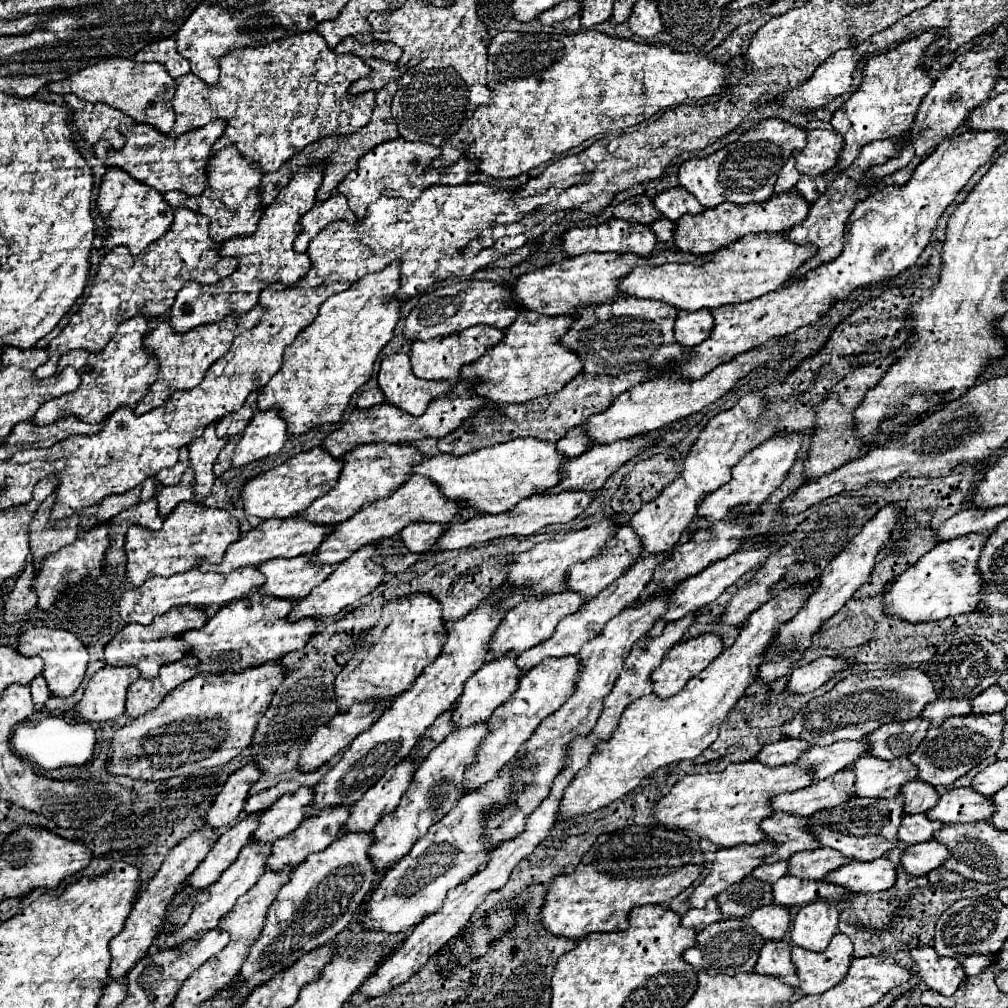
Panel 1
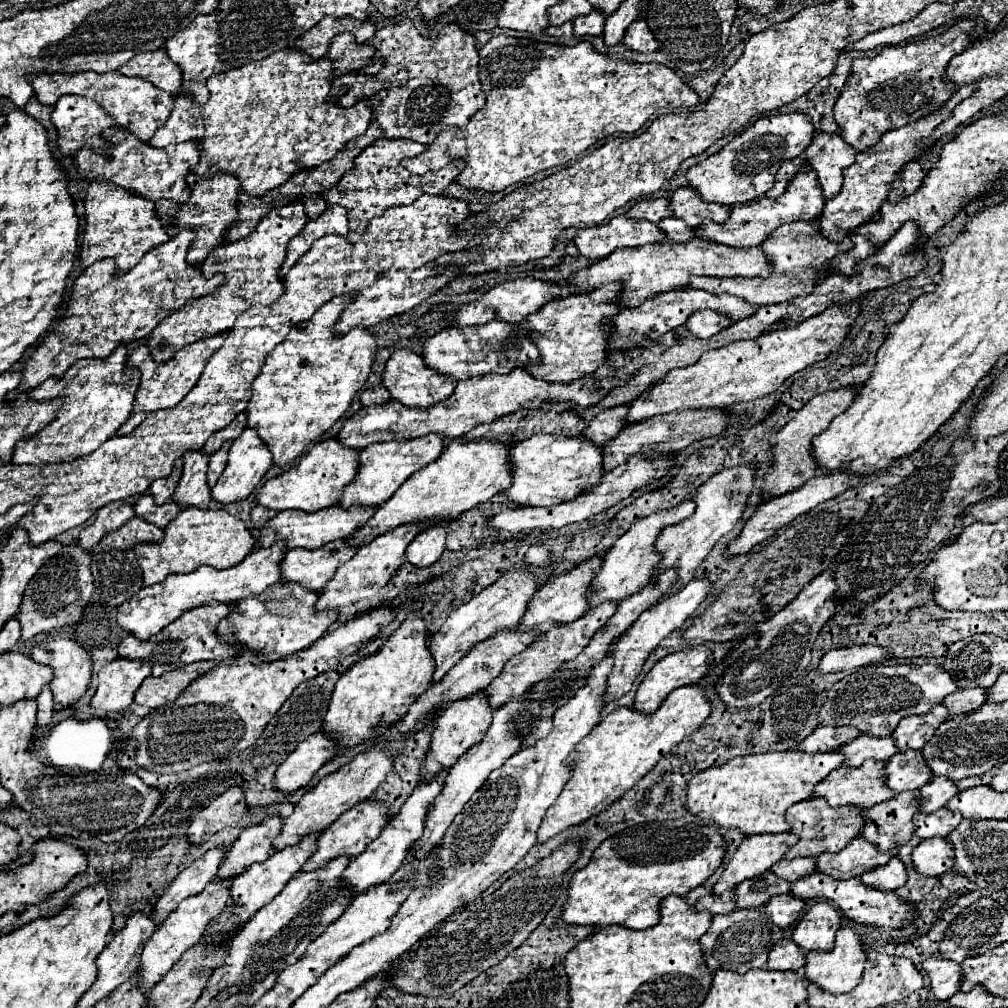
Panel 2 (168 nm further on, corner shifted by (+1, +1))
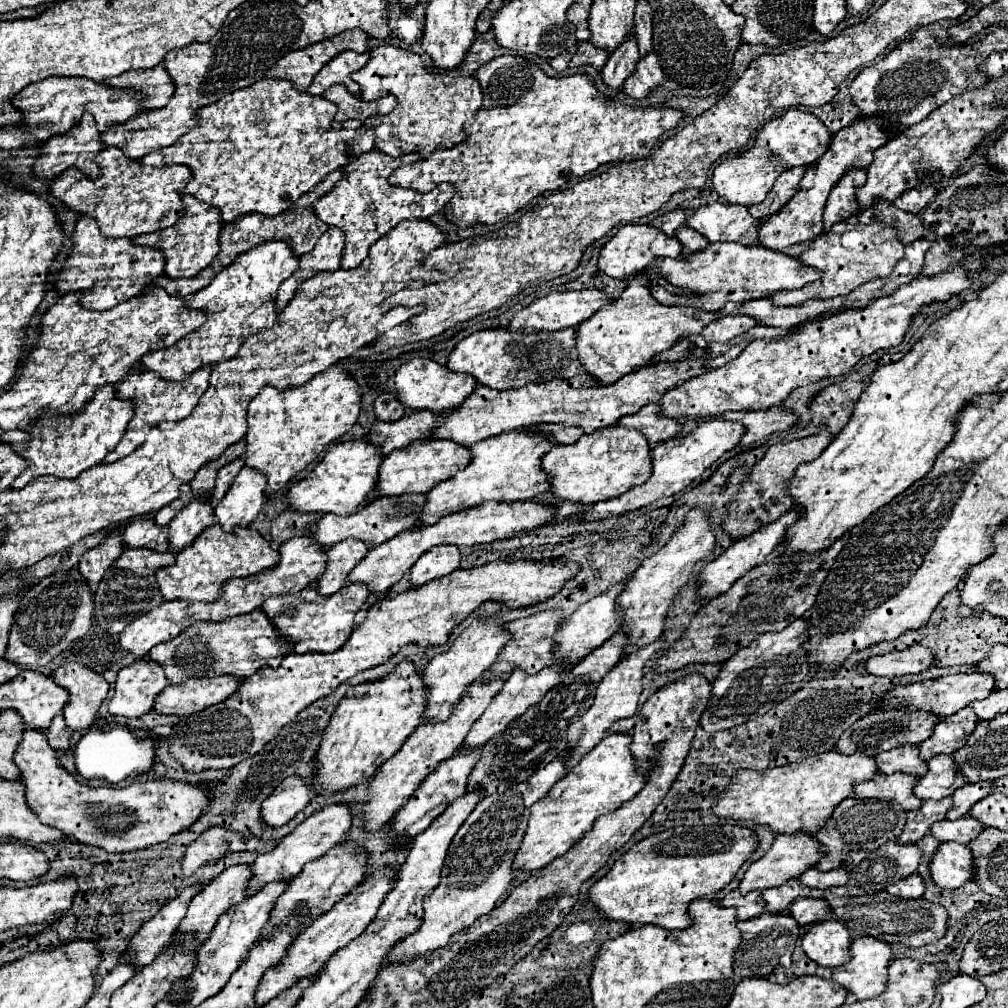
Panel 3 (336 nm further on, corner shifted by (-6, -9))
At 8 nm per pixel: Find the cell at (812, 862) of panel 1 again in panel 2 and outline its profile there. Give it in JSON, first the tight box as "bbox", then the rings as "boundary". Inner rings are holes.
{"bbox":[817,838,891,880],"boundary":[[[853,838],[843,850],[831,854],[823,852],[817,858],[817,872],[829,874],[835,880],[849,880],[859,876],[863,870],[885,864],[891,856],[875,852],[875,846],[865,844],[863,838]]]}

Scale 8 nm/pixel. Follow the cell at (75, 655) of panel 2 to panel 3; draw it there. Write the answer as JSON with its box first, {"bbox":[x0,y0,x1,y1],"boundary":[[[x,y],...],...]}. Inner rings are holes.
{"bbox":[52,662,108,730],"boundary":[[[76,662],[62,666],[52,676],[52,680],[70,692],[70,702],[64,708],[64,720],[68,728],[70,730],[90,728],[96,720],[102,700],[108,694],[108,682],[100,674]]]}

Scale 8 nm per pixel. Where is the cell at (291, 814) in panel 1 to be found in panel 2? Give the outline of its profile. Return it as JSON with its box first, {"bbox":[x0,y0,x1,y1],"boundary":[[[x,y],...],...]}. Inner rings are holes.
{"bbox":[219,816,283,878],"boundary":[[[269,816],[263,822],[245,828],[239,838],[231,844],[221,868],[219,878],[231,878],[249,868],[255,862],[263,862],[273,852],[273,840],[279,836],[283,820],[279,816]]]}

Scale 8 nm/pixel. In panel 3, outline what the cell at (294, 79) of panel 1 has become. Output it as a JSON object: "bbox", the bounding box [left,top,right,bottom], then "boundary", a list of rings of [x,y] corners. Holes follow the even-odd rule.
{"bbox":[166,78,372,224],"boundary":[[[264,78],[214,106],[198,110],[196,128],[184,134],[178,146],[166,148],[166,162],[192,170],[192,180],[182,194],[192,194],[218,208],[222,224],[232,224],[238,216],[250,212],[276,216],[326,174],[372,150],[372,132],[360,134],[360,122],[352,128],[336,126],[336,110],[326,98],[298,92],[288,80]]]}

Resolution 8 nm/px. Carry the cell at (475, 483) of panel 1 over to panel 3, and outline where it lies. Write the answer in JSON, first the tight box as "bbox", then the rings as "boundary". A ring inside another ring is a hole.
{"bbox":[542,424,652,504],"boundary":[[[614,424],[610,428],[584,434],[574,444],[556,444],[542,458],[542,466],[552,480],[550,494],[560,500],[596,504],[644,484],[652,474],[652,452],[646,436],[640,430]]]}

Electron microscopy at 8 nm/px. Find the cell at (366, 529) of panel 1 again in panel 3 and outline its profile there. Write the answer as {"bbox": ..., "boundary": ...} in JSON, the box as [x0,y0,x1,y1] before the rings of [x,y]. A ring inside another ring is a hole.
{"bbox":[418,426,556,526],"boundary":[[[536,426],[514,430],[514,432],[502,432],[498,436],[486,438],[474,446],[470,446],[470,452],[474,454],[474,462],[466,466],[466,470],[460,470],[454,478],[434,486],[430,490],[426,510],[422,514],[422,522],[418,526],[428,526],[438,522],[442,516],[448,516],[452,512],[460,512],[472,506],[478,506],[488,500],[498,502],[514,502],[514,500],[530,500],[550,490],[550,480],[546,478],[546,472],[542,468],[542,458],[554,448],[556,442],[552,436],[538,432]]]}

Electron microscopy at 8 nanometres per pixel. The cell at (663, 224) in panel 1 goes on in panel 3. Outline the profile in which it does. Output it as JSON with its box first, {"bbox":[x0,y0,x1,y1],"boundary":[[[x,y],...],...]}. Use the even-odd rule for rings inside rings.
{"bbox":[676,226,710,254],"boundary":[[[680,226],[678,232],[676,232],[676,238],[682,242],[682,246],[686,248],[688,254],[700,252],[700,250],[704,250],[710,244],[706,238],[702,238],[702,234],[692,230],[690,226]]]}

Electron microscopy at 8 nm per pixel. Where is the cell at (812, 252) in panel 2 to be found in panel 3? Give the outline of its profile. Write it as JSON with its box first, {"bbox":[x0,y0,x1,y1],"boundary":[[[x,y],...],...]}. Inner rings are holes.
{"bbox":[770,221,904,306],"boundary":[[[846,221],[836,223],[830,234],[824,234],[816,242],[810,244],[810,248],[800,256],[800,260],[806,266],[814,266],[824,272],[824,276],[818,282],[812,282],[810,286],[802,286],[800,290],[790,290],[782,294],[772,294],[770,298],[778,306],[798,306],[812,298],[836,298],[836,296],[848,296],[852,290],[856,290],[860,284],[886,278],[892,274],[898,260],[904,258],[904,244],[900,242],[896,228],[892,224],[884,222],[872,222],[872,224],[852,225]]]}

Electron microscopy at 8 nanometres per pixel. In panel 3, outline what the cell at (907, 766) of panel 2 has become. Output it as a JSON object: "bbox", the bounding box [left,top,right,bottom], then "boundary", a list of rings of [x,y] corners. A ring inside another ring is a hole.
{"bbox":[914,754,968,800],"boundary":[[[942,754],[928,760],[928,774],[918,778],[914,794],[920,800],[942,800],[946,796],[952,796],[966,782],[968,780],[954,762],[954,758]]]}

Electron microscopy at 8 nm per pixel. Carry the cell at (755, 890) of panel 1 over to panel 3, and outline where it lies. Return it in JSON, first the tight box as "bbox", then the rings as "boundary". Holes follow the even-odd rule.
{"bbox":[764,880,810,912],"boundary":[[[798,880],[786,882],[786,884],[782,884],[782,886],[774,888],[774,890],[764,890],[766,910],[768,912],[782,912],[800,896],[810,896],[810,888],[800,884]]]}

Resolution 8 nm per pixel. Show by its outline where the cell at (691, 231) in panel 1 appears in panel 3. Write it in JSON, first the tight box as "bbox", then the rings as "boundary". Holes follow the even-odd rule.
{"bbox":[760,116,896,250],"boundary":[[[866,116],[866,118],[856,118],[850,126],[836,132],[832,136],[832,144],[826,150],[826,154],[808,166],[798,194],[788,202],[788,206],[784,206],[778,214],[774,214],[774,218],[766,218],[766,222],[760,226],[762,246],[768,250],[784,250],[792,244],[808,242],[808,240],[814,240],[816,236],[820,236],[824,230],[822,214],[824,214],[830,190],[836,186],[838,178],[842,178],[848,170],[868,168],[872,164],[874,150],[878,150],[880,146],[884,146],[888,140],[892,140],[896,136],[894,132],[890,132],[886,128],[890,128],[890,126],[886,122],[882,122],[880,118]]]}

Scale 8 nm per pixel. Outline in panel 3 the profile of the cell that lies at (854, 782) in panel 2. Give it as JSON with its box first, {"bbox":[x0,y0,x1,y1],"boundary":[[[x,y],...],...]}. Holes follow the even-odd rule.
{"bbox":[854,774,922,810],"boundary":[[[876,774],[872,780],[854,786],[854,796],[898,802],[906,810],[918,810],[922,800],[914,796],[914,786],[916,778],[908,774]]]}

